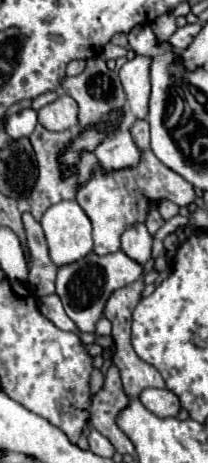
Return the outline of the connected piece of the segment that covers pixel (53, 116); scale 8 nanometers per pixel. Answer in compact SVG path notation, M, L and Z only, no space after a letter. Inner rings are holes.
M60 96L56 102L38 110L38 120L48 130L68 130L78 124L78 104L70 96Z

